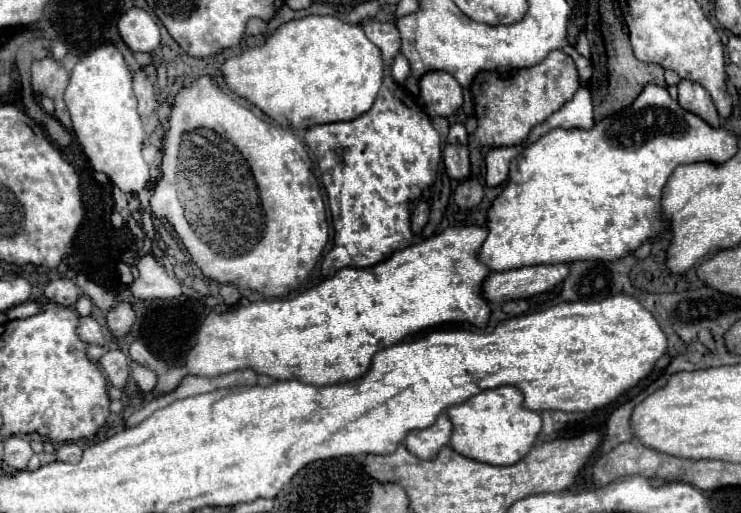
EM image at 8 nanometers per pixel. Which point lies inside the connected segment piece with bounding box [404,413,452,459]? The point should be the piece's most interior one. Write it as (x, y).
(425, 443)

